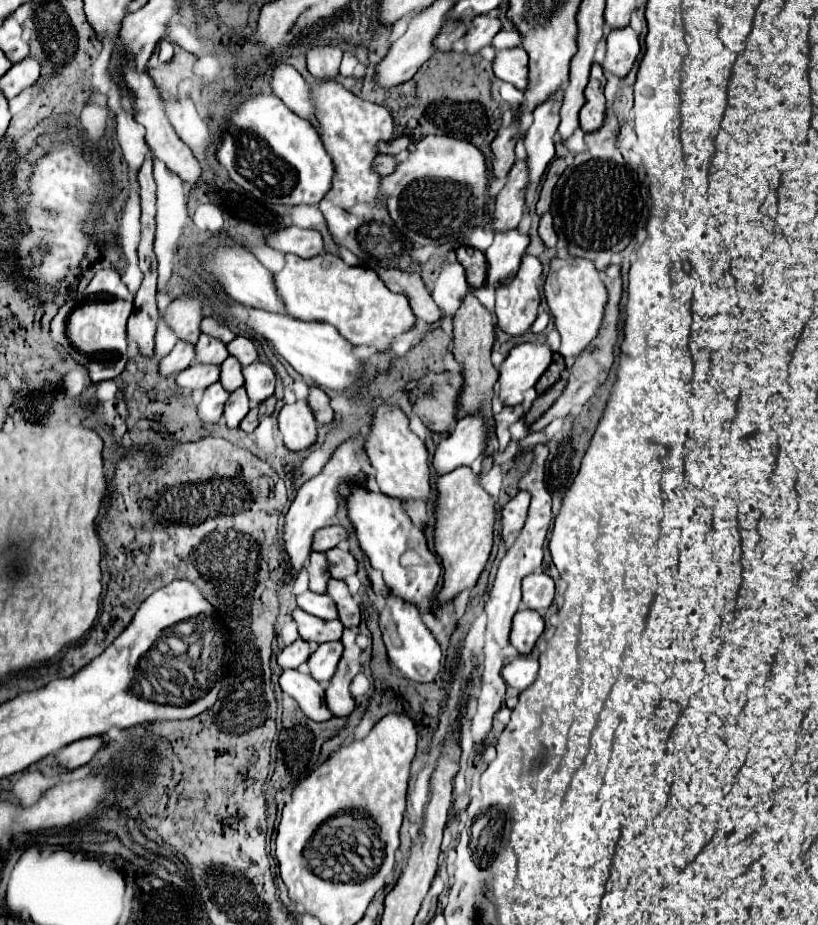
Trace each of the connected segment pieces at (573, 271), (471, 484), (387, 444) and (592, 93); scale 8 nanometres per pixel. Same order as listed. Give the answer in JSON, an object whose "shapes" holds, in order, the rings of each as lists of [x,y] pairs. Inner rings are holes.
{"shapes":[[[[552,259],[550,263],[550,273],[544,283],[544,297],[548,301],[548,307],[554,315],[554,325],[562,337],[560,345],[560,355],[564,359],[574,359],[578,357],[598,335],[606,303],[608,303],[608,291],[604,287],[604,281],[600,273],[596,271],[594,263],[588,259]]],[[[458,467],[438,477],[438,509],[434,549],[442,559],[444,585],[438,593],[440,601],[450,601],[460,591],[476,585],[492,549],[494,539],[494,499],[482,487],[480,477],[470,467]]],[[[382,399],[374,401],[374,431],[370,431],[370,439],[366,439],[366,455],[376,469],[376,481],[380,491],[388,497],[396,497],[400,501],[430,501],[430,465],[428,465],[428,449],[420,437],[416,437],[408,427],[408,417],[400,407],[390,407]]],[[[594,63],[592,73],[590,73],[590,83],[584,91],[586,103],[580,109],[580,127],[586,133],[596,131],[604,121],[604,111],[606,111],[604,85],[606,85],[606,79],[602,75],[602,67],[598,63]]]]}

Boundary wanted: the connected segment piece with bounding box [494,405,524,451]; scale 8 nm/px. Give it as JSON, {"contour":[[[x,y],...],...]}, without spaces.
{"contour":[[[514,405],[514,407],[504,407],[498,415],[494,415],[496,419],[496,435],[498,435],[498,443],[500,443],[500,451],[504,451],[510,443],[510,425],[516,423],[520,417],[524,417],[524,407],[522,405]]]}

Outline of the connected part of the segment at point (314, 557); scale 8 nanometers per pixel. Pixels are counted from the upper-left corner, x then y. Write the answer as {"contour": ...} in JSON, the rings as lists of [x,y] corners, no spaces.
{"contour":[[[312,553],[310,555],[308,573],[310,573],[310,591],[326,593],[330,573],[328,573],[328,559],[324,553]]]}

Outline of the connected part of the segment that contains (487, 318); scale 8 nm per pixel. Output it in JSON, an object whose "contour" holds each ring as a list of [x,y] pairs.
{"contour":[[[468,293],[454,313],[454,357],[462,365],[464,371],[464,389],[458,401],[458,419],[462,415],[470,415],[470,411],[478,411],[482,403],[492,401],[492,387],[498,379],[498,371],[490,361],[490,349],[494,345],[494,321],[492,313],[476,299],[474,293]]]}

